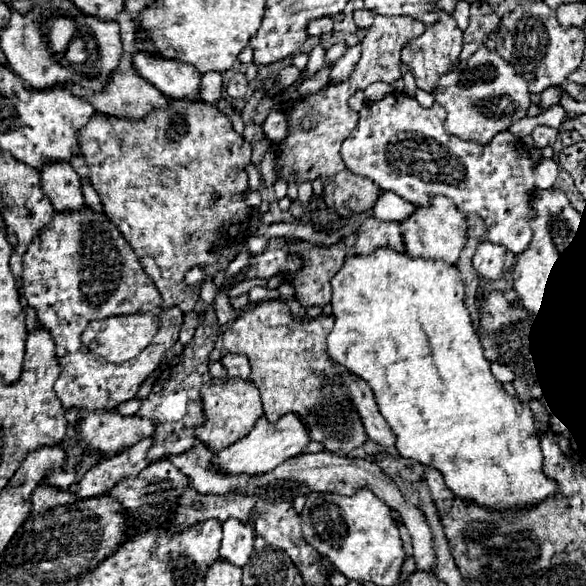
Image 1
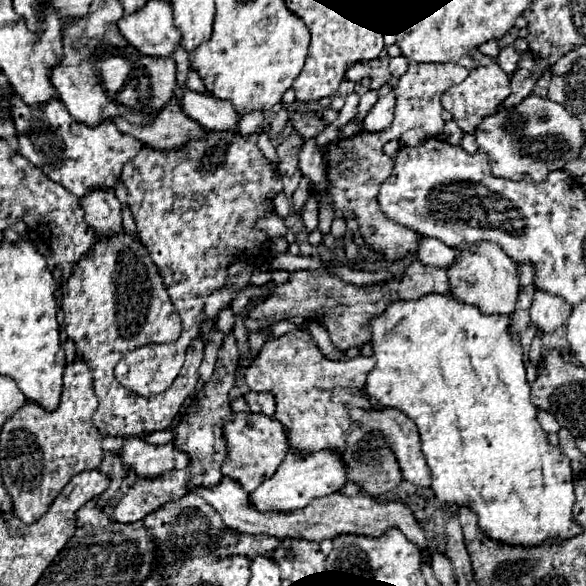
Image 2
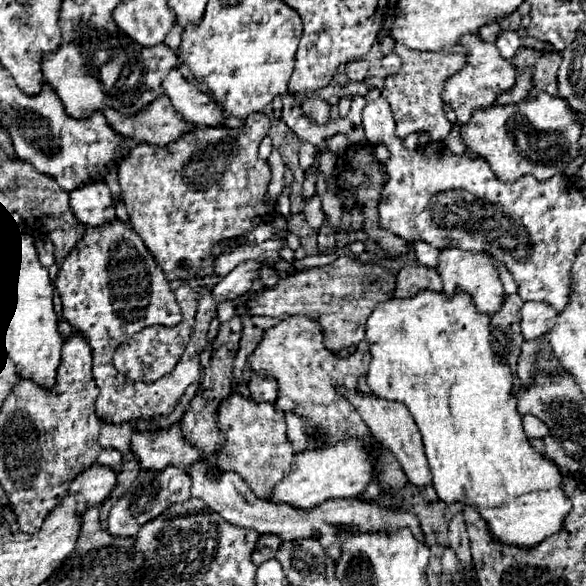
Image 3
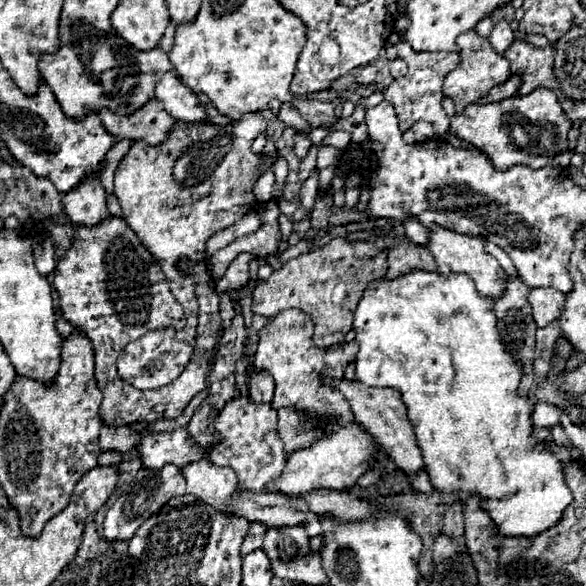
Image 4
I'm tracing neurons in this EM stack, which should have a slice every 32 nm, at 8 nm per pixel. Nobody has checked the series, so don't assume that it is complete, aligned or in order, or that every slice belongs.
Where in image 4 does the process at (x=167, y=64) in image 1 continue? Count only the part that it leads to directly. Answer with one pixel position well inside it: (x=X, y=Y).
(x=187, y=107)

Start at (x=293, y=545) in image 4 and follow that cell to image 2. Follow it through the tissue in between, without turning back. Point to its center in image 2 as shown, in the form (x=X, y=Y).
(x=302, y=562)

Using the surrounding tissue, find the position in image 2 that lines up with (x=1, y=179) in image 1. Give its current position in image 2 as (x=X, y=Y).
(x=52, y=211)

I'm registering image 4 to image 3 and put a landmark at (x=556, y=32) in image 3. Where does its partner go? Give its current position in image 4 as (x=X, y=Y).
(x=550, y=26)

